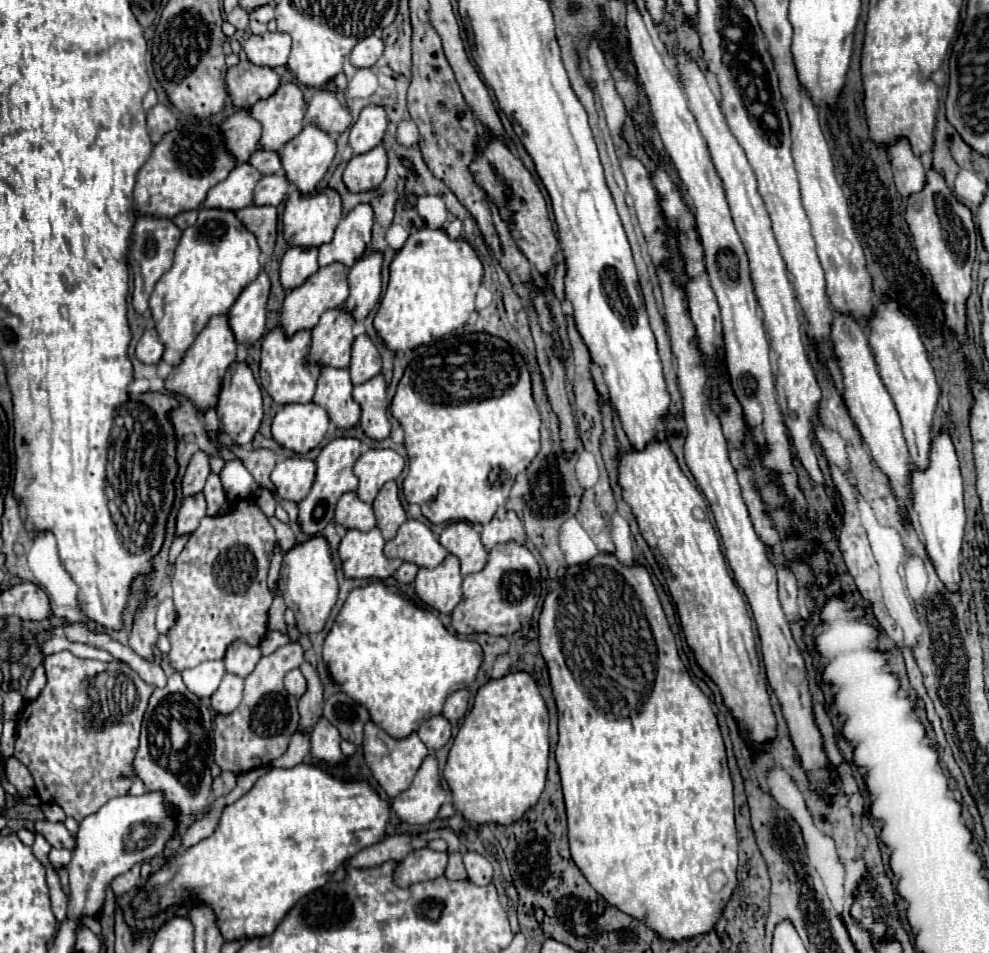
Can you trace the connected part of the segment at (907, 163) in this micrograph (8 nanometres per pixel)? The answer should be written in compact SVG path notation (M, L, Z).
M905 139L899 141L897 145L889 147L887 155L891 159L897 191L901 195L901 199L907 201L911 195L919 193L927 183L927 175L921 165L921 159L913 155L913 151Z

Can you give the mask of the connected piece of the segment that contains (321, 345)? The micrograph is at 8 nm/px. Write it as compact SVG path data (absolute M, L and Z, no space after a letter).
M331 309L325 311L319 319L319 323L313 327L311 335L311 351L309 351L309 363L317 363L319 367L349 367L351 357L351 343L355 339L353 335L353 317L343 309Z

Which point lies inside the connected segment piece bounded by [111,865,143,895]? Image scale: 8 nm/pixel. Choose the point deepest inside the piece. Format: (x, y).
(131, 880)

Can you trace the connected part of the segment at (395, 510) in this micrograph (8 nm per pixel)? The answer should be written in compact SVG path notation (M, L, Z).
M389 481L383 485L383 489L373 501L373 511L377 517L377 527L383 533L383 539L385 541L393 539L397 529L407 521L407 515L399 501L399 489L395 481Z

